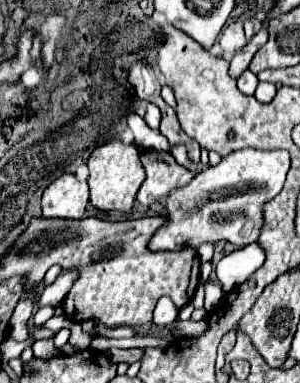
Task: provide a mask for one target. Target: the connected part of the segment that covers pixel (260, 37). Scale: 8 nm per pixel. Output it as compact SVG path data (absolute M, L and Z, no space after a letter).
M262 28L260 32L254 34L254 38L252 38L242 50L238 50L238 54L234 56L234 60L230 62L230 76L232 76L232 78L238 78L238 76L248 68L248 64L250 64L250 60L254 58L256 50L258 50L266 40L268 40L268 32L266 32L266 28Z

